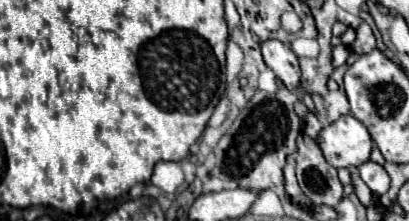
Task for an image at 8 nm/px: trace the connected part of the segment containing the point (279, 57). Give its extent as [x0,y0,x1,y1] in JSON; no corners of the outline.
[262,41,300,91]

